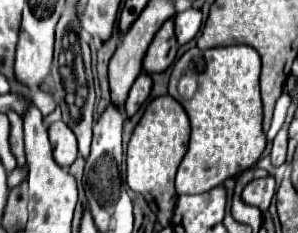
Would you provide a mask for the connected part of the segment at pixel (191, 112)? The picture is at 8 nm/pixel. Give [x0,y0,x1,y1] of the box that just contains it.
[168,46,266,194]

